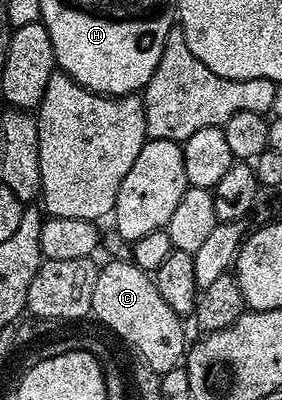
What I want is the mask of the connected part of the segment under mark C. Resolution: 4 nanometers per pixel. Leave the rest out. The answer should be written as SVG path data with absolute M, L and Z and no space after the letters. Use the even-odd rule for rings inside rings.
M132 260L109 262L98 269L91 314L111 333L118 334L130 346L133 354L144 356L159 375L182 365L187 353L182 315L167 308L152 277L146 271L140 270Z

